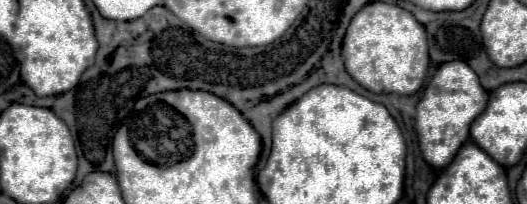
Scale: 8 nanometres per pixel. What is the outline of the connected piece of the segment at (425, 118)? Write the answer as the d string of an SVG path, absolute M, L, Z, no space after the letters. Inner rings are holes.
M463 61L443 63L433 75L431 83L425 89L423 99L417 105L415 127L419 129L419 147L425 161L437 169L447 167L453 161L459 147L467 143L471 121L479 113L483 113L485 105L487 105L487 91L481 87L475 71ZM455 91L461 91L461 99L449 99L451 93Z

